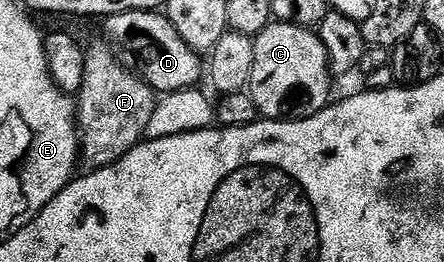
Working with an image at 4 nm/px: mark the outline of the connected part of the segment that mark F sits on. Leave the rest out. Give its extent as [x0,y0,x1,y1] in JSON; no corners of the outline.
[76,40,156,170]

